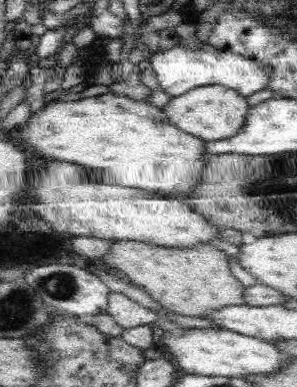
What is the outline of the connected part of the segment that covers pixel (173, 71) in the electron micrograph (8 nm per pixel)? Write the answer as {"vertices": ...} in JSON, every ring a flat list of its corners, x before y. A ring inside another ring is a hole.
{"vertices":[[200,40,193,44,178,44,170,50,153,53,143,65,151,67,153,76,157,80,159,91,164,92,170,98,184,95,193,88,220,85,235,90,245,98,257,91,265,90,268,84,268,72,260,62,241,57,236,53,222,51,210,46,209,42,199,46]]}

